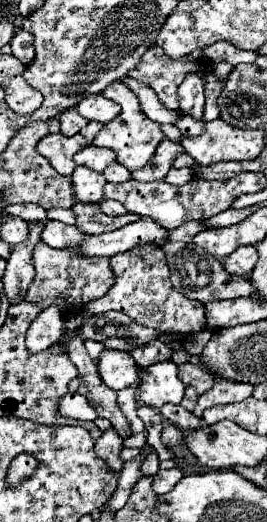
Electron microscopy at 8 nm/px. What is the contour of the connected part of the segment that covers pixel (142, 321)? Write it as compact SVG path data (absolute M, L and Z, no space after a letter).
M141 245L129 249L125 253L117 253L109 257L111 271L115 275L115 283L103 297L90 301L85 305L85 310L92 315L105 313L110 310L127 313L135 323L155 329L159 333L171 333L179 337L195 337L207 327L205 319L205 305L201 301L193 301L175 293L169 281L169 267L165 255L159 247Z

